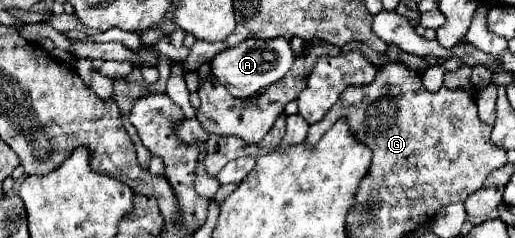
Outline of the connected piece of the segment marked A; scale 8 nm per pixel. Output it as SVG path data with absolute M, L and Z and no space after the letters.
M278 37L272 39L270 43L266 41L256 41L256 39L246 39L236 47L228 47L224 51L220 51L212 61L210 61L210 71L214 75L214 79L224 85L232 96L236 98L246 98L254 95L256 91L276 83L278 79L282 79L290 67L292 67L294 55L292 55L292 47L286 39Z

